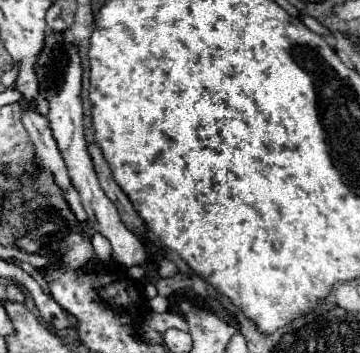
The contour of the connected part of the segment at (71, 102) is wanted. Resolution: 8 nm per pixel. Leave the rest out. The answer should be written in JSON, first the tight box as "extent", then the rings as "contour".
{"extent":[35,31,147,267],"contour":[[[49,31],[45,35],[45,45],[43,45],[43,49],[41,49],[41,53],[37,55],[37,61],[35,61],[35,73],[37,73],[37,79],[39,79],[41,95],[49,101],[49,117],[47,119],[49,119],[53,137],[57,141],[61,157],[67,165],[71,183],[77,189],[77,193],[81,195],[81,203],[87,211],[91,227],[97,229],[101,235],[105,235],[109,239],[109,243],[113,247],[115,261],[119,261],[125,267],[145,263],[147,253],[145,253],[141,241],[121,223],[115,205],[107,199],[107,195],[99,187],[97,173],[93,169],[93,159],[91,159],[89,149],[87,149],[89,143],[87,143],[87,135],[85,135],[83,107],[81,107],[81,97],[79,97],[81,95],[81,77],[83,77],[79,49],[73,43],[67,41],[65,33]]]}

